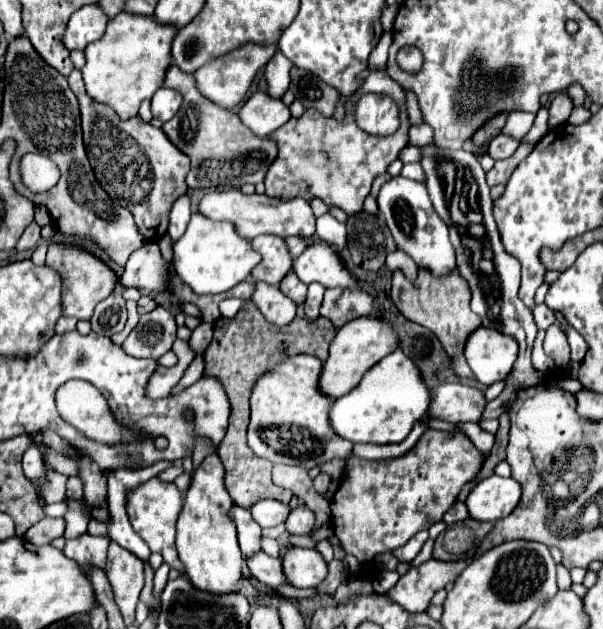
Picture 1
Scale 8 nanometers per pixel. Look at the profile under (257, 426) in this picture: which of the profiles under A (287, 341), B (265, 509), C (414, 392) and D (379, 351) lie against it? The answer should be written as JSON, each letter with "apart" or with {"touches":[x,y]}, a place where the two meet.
{"A":{"touches":[250,397]},"B":"apart","C":{"touches":[333,428]},"D":{"touches":[318,385]}}

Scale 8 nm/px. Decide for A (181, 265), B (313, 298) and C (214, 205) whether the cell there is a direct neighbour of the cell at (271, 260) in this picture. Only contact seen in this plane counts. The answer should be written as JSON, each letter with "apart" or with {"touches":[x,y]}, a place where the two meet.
{"A":{"touches":[258,261]},"B":"apart","C":{"touches":[268,234]}}

